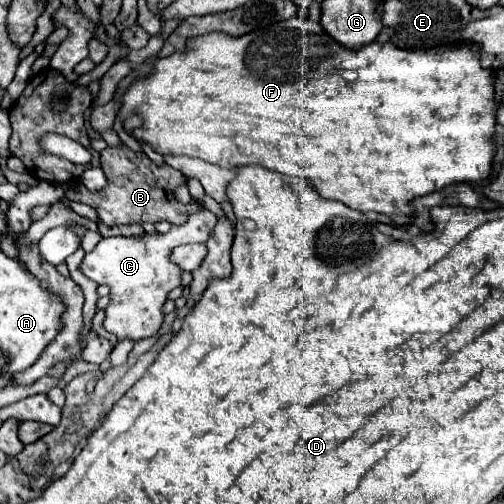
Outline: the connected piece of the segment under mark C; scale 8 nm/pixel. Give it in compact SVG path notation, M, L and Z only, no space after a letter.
M201 207L191 213L185 225L171 227L167 233L143 233L141 237L107 237L97 243L97 247L87 253L81 261L81 271L95 283L105 283L111 289L111 303L105 309L103 327L119 341L123 339L145 339L153 337L161 323L161 307L167 299L167 293L179 287L181 269L169 261L169 253L175 245L183 243L201 243L209 237L217 217Z

